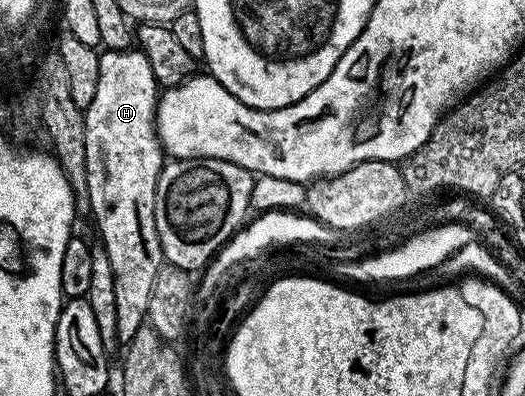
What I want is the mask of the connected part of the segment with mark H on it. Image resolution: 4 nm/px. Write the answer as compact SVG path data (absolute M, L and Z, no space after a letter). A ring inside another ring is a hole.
M125 50L122 52L100 52L100 69L98 70L98 91L94 93L94 102L83 109L84 125L86 126L86 174L88 175L88 208L96 219L96 228L100 231L99 243L108 251L110 266L114 270L114 302L118 306L118 330L117 341L127 346L138 334L138 330L145 327L148 319L148 307L150 306L150 290L154 290L154 278L158 278L158 270L165 263L164 251L158 238L156 229L156 187L160 171L166 163L166 153L160 146L160 136L156 132L156 102L158 99L158 85L154 78L154 70L150 70L150 62L146 62L143 52L139 50Z

